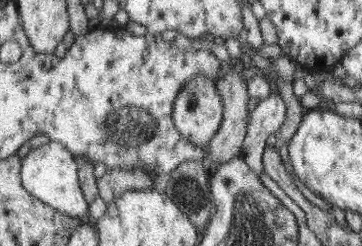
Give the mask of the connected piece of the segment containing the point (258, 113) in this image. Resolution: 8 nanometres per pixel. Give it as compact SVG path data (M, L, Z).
M276 92L258 101L258 104L248 113L245 138L241 147L240 157L257 175L263 173L261 155L266 138L284 123L286 107L282 98Z

